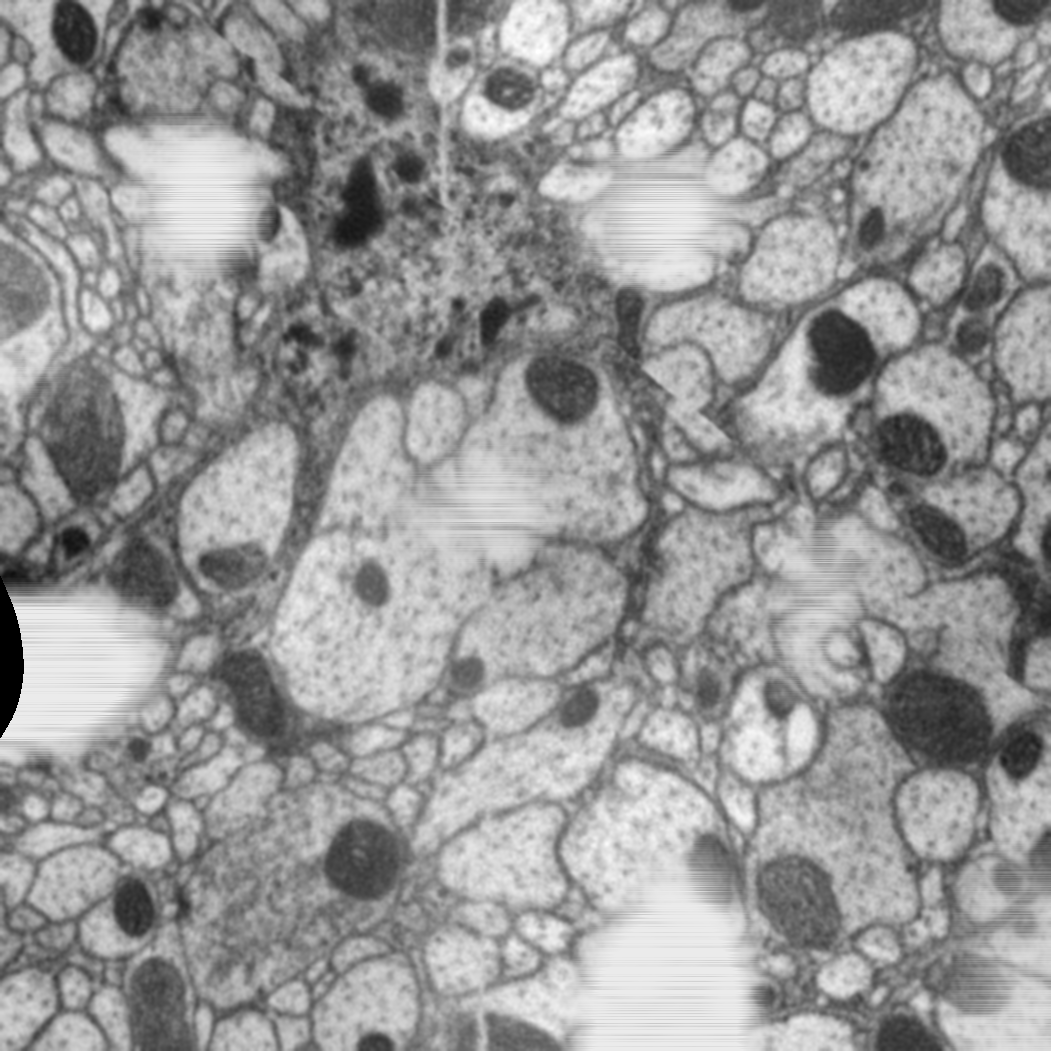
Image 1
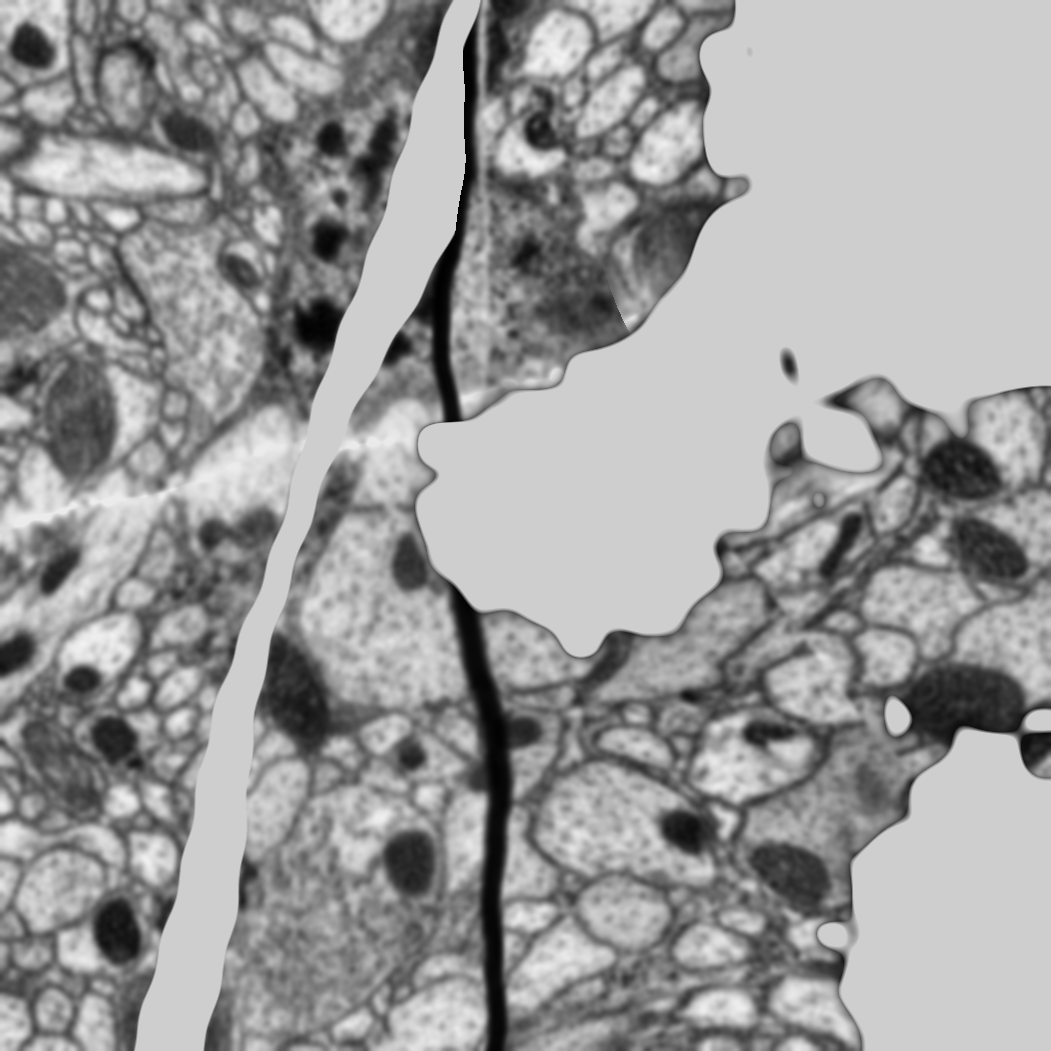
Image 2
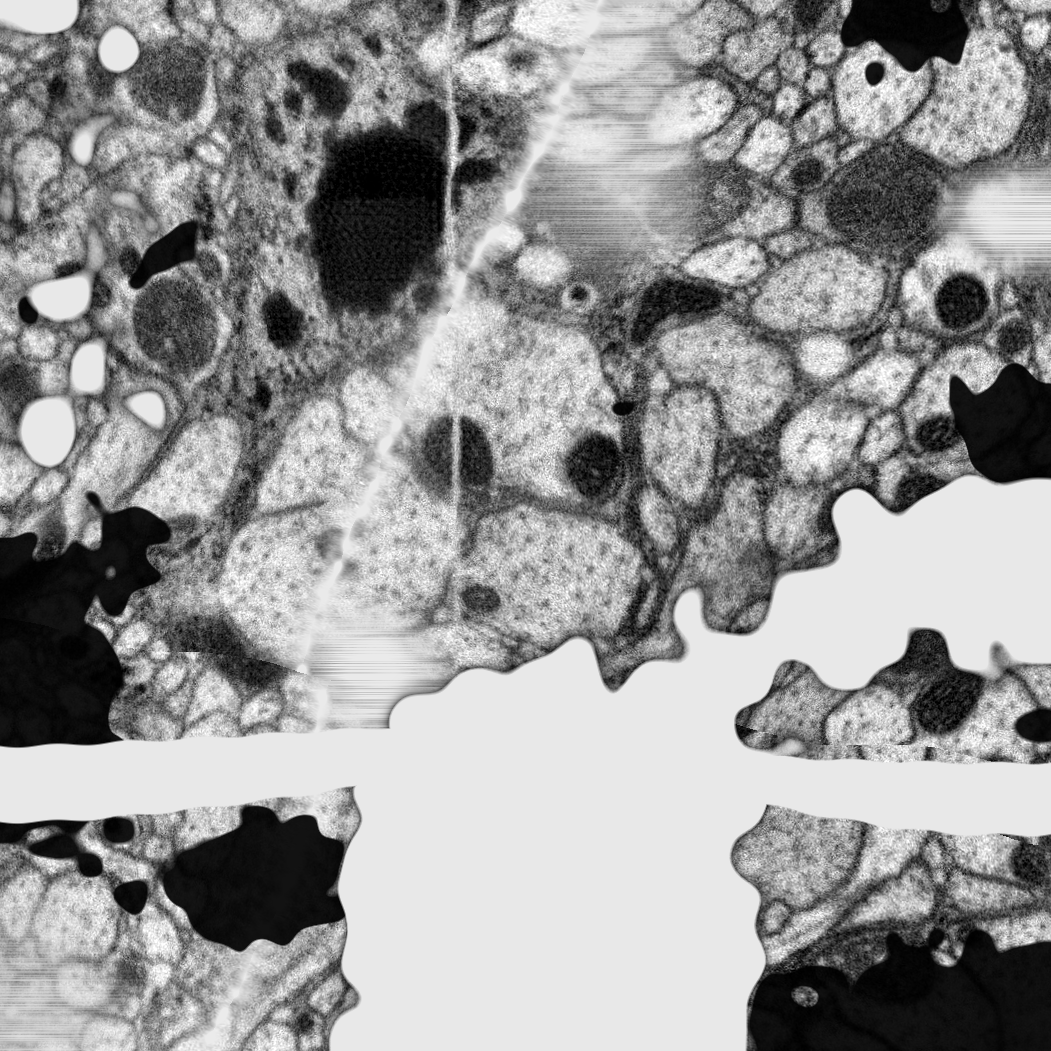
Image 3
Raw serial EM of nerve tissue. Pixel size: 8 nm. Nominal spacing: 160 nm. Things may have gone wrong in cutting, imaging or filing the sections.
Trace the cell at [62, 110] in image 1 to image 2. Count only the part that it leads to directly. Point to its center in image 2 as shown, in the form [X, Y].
[46, 105]

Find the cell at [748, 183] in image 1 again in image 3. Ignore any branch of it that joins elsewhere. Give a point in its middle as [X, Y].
[769, 144]

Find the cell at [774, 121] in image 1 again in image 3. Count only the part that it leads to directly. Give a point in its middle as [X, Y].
[791, 101]

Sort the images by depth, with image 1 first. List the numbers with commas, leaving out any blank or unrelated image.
1, 2, 3

